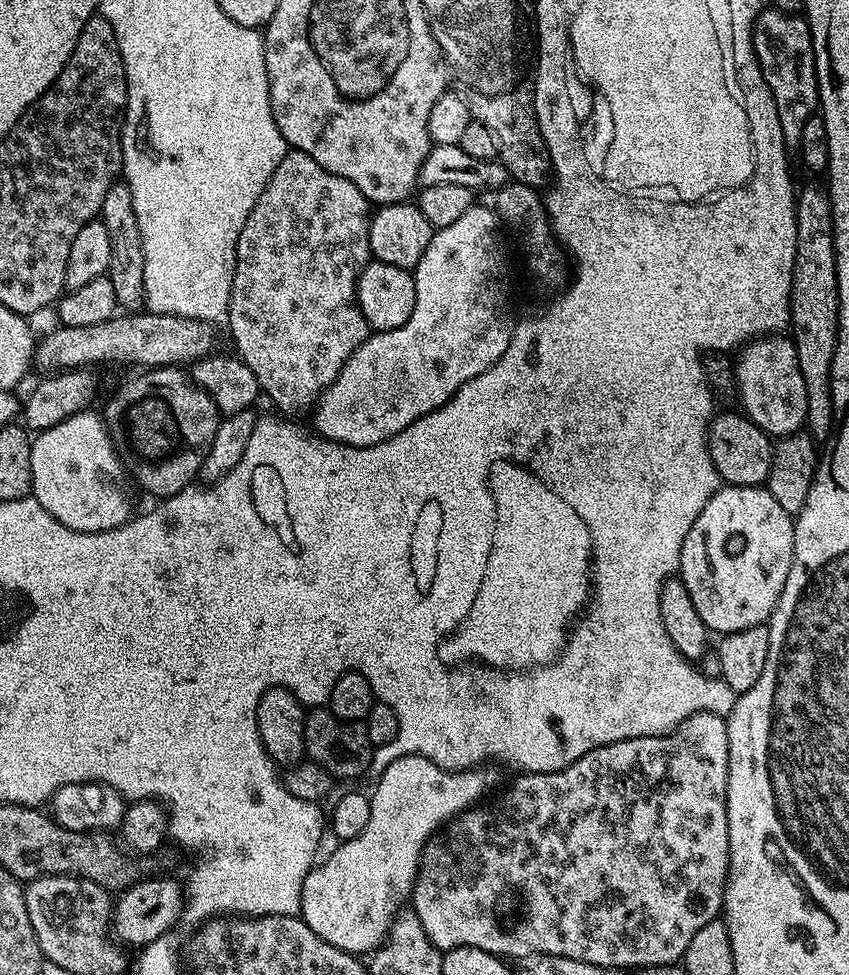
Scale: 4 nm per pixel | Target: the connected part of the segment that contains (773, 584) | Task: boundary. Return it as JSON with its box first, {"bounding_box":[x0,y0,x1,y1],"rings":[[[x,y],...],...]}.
{"bounding_box":[678,486,795,633],"rings":[[[722,486],[710,502],[706,502],[690,534],[686,534],[678,576],[686,590],[690,590],[690,602],[694,602],[694,610],[698,610],[698,618],[702,618],[709,633],[750,630],[759,624],[767,625],[772,619],[772,611],[790,574],[795,529],[793,513],[782,510],[782,506],[774,502],[774,494],[770,494],[764,486]]]}

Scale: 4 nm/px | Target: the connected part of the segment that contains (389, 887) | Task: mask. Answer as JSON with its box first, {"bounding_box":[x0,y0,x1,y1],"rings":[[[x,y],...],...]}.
{"bounding_box":[299,756,500,952],"rings":[[[403,756],[390,762],[390,766],[379,773],[380,781],[377,782],[376,789],[370,792],[370,822],[366,822],[366,830],[362,830],[358,838],[337,843],[337,848],[325,860],[323,857],[304,879],[299,915],[306,926],[310,926],[310,930],[314,930],[318,938],[330,942],[330,946],[338,946],[338,950],[343,952],[375,952],[387,940],[396,913],[409,903],[425,846],[460,813],[477,807],[483,801],[480,799],[500,780],[499,770],[492,767],[496,766],[477,766],[466,768],[463,772],[445,772],[441,765],[430,762],[427,756]]]}

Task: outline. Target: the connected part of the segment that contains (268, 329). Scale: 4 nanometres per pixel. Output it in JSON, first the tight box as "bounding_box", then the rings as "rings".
{"bounding_box":[226,150,370,413],"rings":[[[289,150],[282,158],[282,162],[278,162],[278,170],[274,170],[266,190],[262,190],[246,226],[238,238],[236,273],[232,279],[232,293],[228,303],[226,325],[228,324],[229,330],[232,331],[232,340],[236,343],[237,348],[235,351],[240,359],[246,362],[246,366],[250,366],[250,370],[254,370],[254,378],[258,378],[261,393],[265,397],[269,396],[273,406],[281,408],[284,412],[306,411],[305,413],[307,413],[323,392],[338,378],[338,374],[350,358],[350,354],[354,354],[354,350],[358,350],[358,346],[362,346],[362,342],[367,340],[370,335],[366,318],[356,304],[356,283],[361,270],[370,259],[368,251],[369,219],[370,201],[364,197],[362,190],[358,190],[358,186],[354,186],[354,182],[318,166],[318,162],[314,162],[314,158],[310,158],[304,152]]]}

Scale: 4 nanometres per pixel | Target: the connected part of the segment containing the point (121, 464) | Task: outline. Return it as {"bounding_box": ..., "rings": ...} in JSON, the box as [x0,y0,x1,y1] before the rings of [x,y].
{"bounding_box":[31,410,133,532],"rings":[[[85,410],[67,416],[58,426],[47,428],[32,441],[32,490],[31,495],[50,513],[62,526],[70,526],[75,532],[105,532],[121,528],[133,519],[132,488],[129,469],[114,443],[112,433],[99,411]]]}

